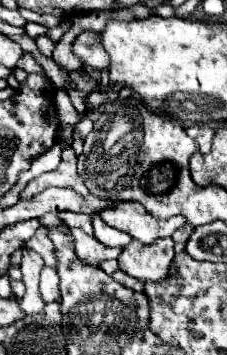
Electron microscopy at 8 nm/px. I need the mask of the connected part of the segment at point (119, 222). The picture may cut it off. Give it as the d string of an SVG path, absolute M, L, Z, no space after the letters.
M118 202L112 208L92 212L92 216L100 216L108 226L128 232L134 240L144 242L144 244L152 244L158 238L172 236L172 232L186 222L184 216L156 220L138 202Z

